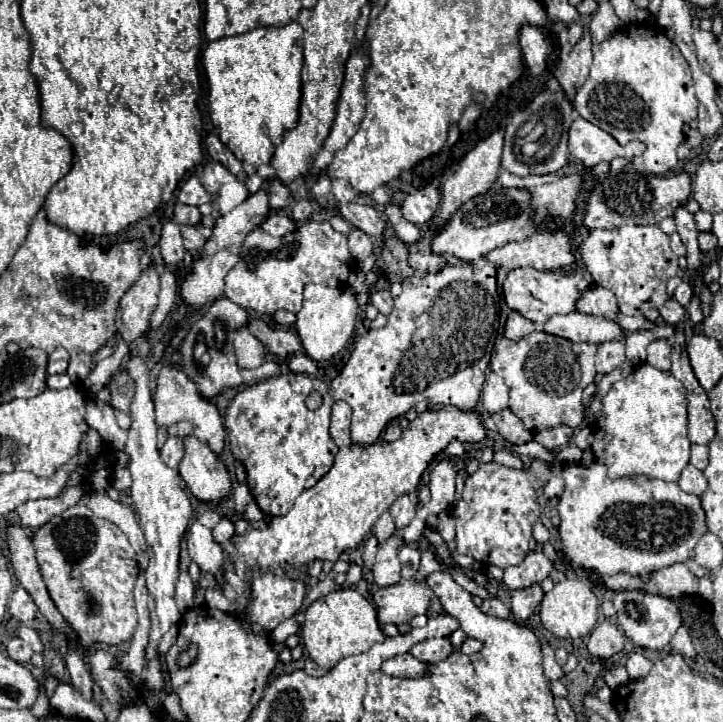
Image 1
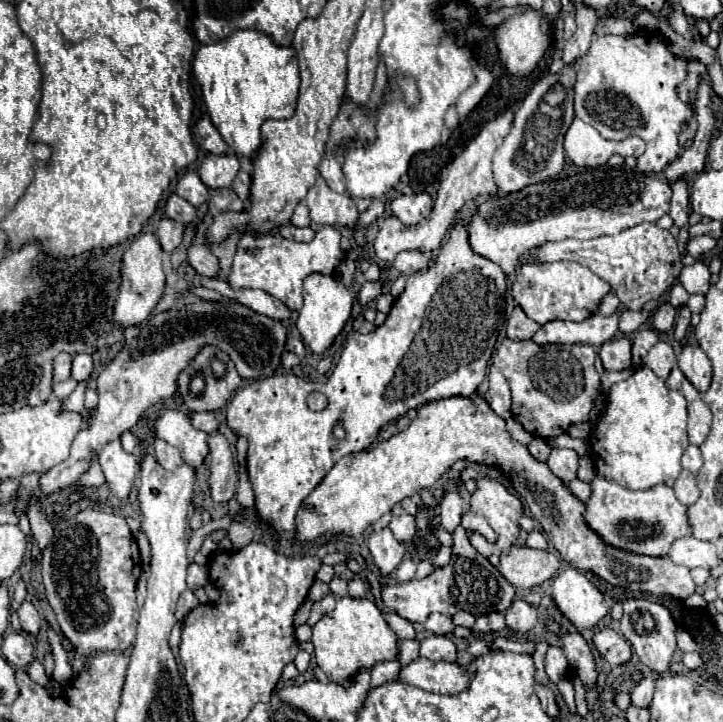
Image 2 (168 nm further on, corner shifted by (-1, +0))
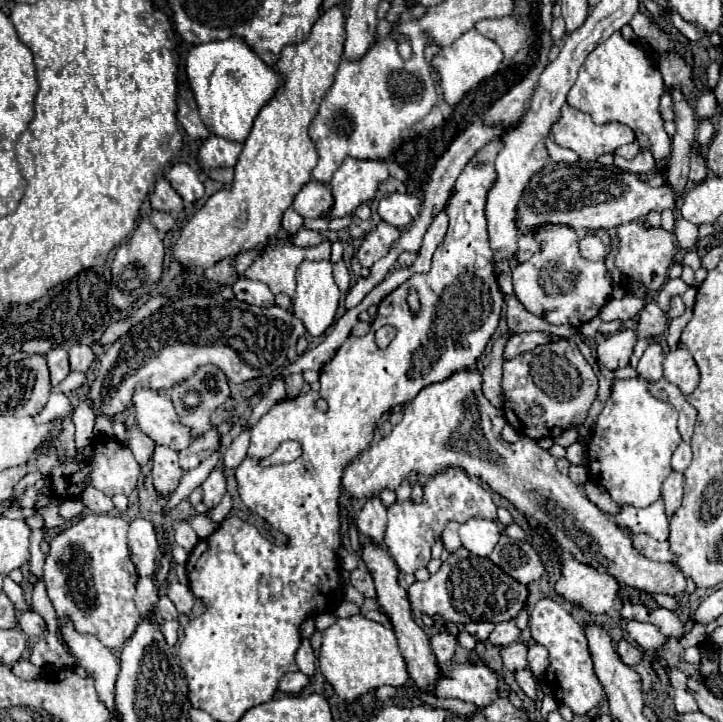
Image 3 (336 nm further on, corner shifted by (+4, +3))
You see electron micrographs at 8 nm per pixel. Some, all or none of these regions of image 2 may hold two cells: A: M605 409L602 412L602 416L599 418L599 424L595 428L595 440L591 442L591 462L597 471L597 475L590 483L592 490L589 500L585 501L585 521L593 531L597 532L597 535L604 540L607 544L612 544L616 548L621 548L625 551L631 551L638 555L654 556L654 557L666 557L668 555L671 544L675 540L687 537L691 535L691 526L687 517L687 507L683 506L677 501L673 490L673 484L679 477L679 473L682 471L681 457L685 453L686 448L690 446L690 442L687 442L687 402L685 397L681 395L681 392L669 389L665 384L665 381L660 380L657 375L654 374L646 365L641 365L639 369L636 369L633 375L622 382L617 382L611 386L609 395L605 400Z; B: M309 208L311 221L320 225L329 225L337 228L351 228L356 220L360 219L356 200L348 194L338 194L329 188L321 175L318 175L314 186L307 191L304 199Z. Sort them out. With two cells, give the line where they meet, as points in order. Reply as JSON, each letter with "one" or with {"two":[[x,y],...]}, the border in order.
{"A":{"two":[[597,475],[612,479],[628,489],[644,490],[658,483],[665,483],[672,487]]},"B":"one"}

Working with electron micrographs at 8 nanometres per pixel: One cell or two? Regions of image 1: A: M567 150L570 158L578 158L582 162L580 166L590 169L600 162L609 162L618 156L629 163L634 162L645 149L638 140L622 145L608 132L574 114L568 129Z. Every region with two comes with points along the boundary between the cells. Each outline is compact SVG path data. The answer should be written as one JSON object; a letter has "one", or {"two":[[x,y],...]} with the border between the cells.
{"A":"one"}

